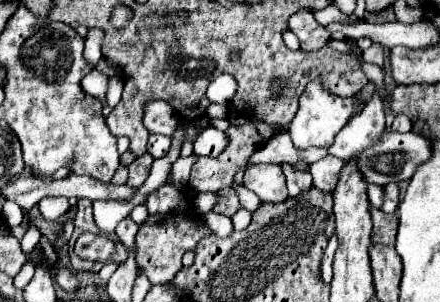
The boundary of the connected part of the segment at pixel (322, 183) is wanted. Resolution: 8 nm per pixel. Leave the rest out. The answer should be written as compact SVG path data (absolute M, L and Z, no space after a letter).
M327 155L327 157L311 163L309 173L313 175L313 185L317 189L321 189L323 193L333 193L335 187L337 187L341 169L343 169L343 161L337 159L337 157Z

